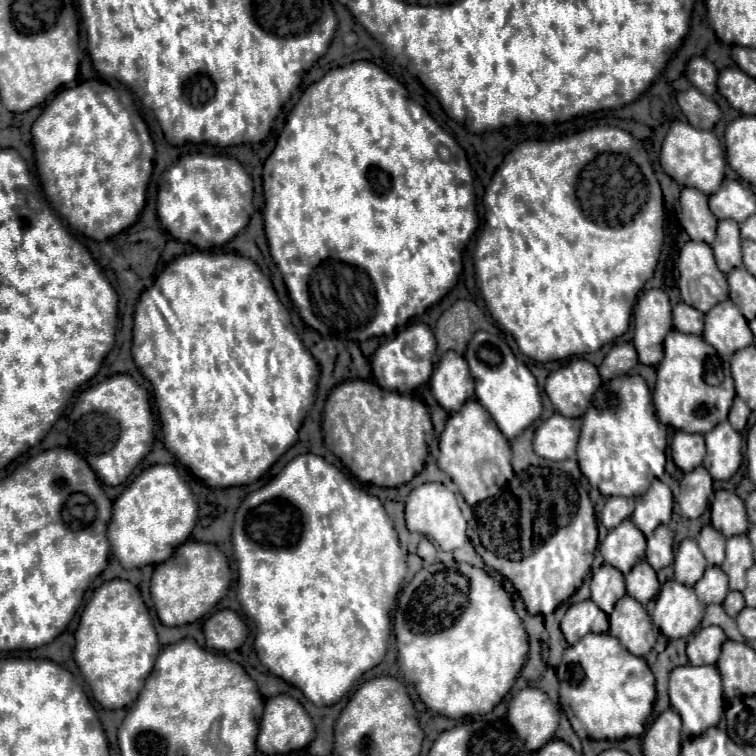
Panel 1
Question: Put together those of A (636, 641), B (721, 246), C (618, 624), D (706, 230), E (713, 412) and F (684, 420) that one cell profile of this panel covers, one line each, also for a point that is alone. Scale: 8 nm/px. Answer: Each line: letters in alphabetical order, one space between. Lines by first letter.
A C
B
D
E F

